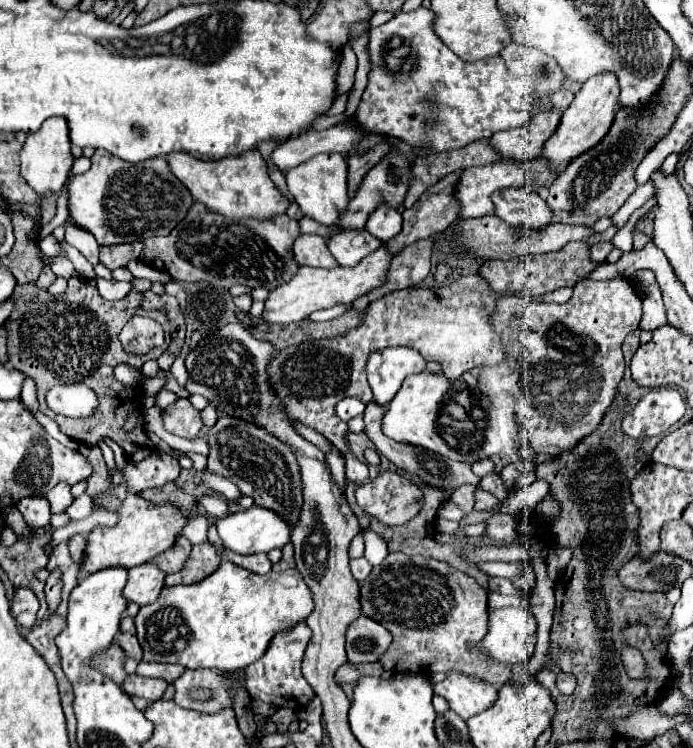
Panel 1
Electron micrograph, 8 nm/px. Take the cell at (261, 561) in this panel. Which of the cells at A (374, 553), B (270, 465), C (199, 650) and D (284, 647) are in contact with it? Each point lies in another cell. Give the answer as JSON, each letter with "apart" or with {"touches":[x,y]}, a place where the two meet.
{"A":"apart","B":"apart","C":{"touches":[245,568]},"D":"apart"}

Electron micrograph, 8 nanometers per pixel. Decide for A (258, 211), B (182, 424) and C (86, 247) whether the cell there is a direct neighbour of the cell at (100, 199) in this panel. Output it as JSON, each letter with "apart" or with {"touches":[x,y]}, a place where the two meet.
{"A":{"touches":[179,180]},"B":"apart","C":{"touches":[87,230]}}

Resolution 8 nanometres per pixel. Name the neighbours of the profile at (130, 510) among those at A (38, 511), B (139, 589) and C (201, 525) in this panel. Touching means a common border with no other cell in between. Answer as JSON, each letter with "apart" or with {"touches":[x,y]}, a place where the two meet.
{"A":"apart","B":{"touches":[139,564]},"C":{"touches":[184,526]}}

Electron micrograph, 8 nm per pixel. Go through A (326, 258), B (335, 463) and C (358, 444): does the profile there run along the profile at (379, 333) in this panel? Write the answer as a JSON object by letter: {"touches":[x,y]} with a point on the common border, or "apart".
{"A":"apart","B":{"touches":[344,462]},"C":{"touches":[356,457]}}

